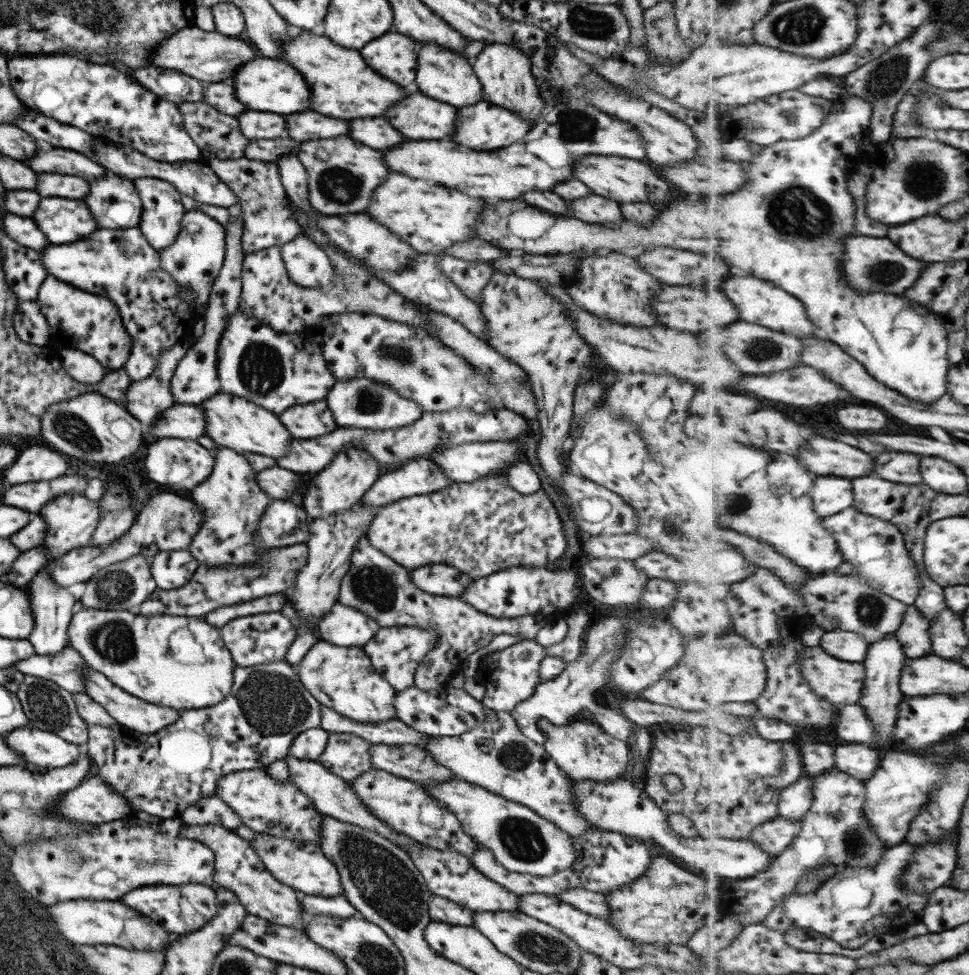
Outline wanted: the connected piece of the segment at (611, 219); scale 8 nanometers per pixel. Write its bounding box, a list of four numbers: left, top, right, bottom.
[570,196,626,225]

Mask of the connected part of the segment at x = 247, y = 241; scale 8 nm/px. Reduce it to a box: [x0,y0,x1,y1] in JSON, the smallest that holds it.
[205,158,303,256]

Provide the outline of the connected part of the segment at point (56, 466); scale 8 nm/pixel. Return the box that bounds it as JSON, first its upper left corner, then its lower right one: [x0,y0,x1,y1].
[1,444,68,485]

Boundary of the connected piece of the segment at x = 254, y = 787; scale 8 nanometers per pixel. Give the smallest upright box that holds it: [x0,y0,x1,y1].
[215,769,323,846]

